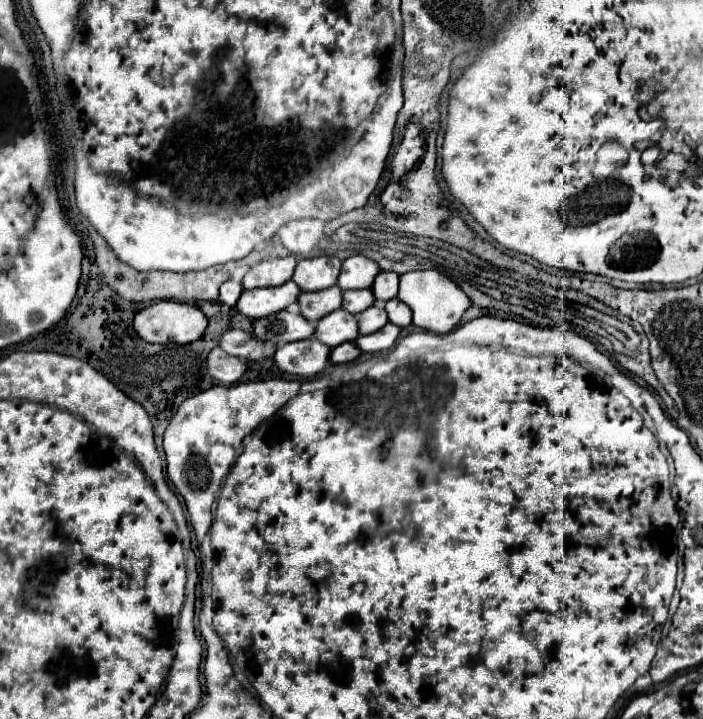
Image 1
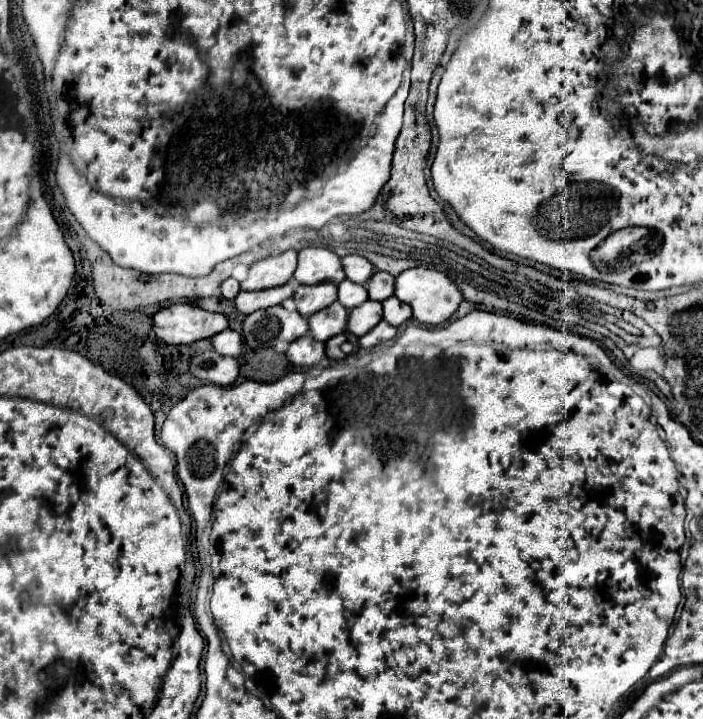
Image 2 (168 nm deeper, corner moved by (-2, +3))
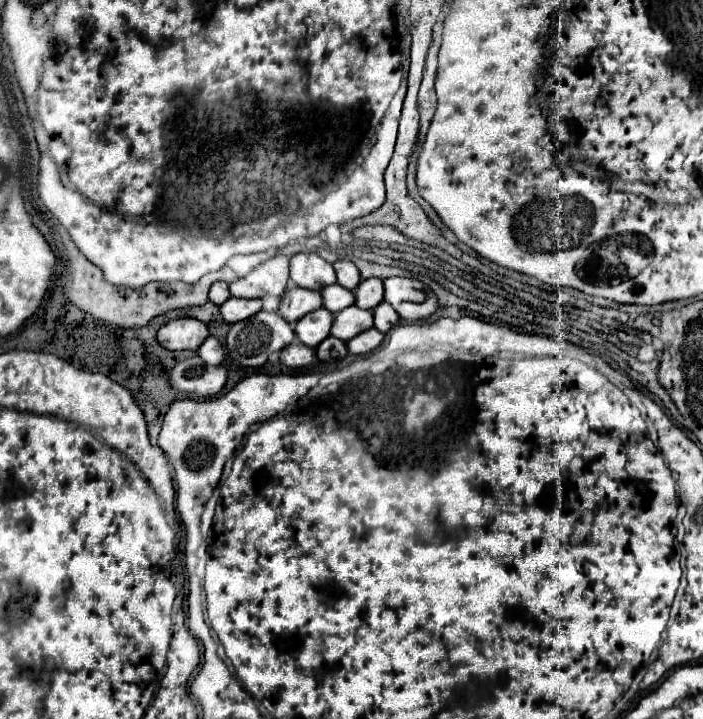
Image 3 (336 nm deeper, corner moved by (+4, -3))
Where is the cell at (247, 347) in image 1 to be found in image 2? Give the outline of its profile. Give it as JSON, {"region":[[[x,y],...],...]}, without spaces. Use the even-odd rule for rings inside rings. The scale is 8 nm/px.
{"region":[[[227,328],[211,338],[213,348],[223,356],[239,356],[243,352],[243,338],[239,332]]]}

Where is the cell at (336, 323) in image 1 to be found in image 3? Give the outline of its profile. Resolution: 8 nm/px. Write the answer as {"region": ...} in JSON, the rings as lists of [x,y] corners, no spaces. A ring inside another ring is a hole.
{"region":[[[319,308],[315,312],[309,312],[301,320],[297,320],[295,336],[305,346],[315,348],[317,344],[321,344],[321,340],[325,340],[329,336],[331,324],[333,324],[333,314],[329,310],[325,310],[325,308]]]}

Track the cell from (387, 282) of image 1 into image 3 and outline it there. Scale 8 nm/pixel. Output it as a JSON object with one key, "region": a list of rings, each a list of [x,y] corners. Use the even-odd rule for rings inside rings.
{"region":[[[379,278],[361,280],[355,290],[355,306],[373,310],[379,302],[383,302],[383,280]]]}

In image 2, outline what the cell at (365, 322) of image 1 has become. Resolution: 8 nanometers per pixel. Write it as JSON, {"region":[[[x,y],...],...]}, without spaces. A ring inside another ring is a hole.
{"region":[[[367,300],[349,312],[347,330],[353,332],[355,336],[363,336],[363,334],[367,334],[367,330],[375,328],[381,322],[381,318],[383,318],[381,302]]]}

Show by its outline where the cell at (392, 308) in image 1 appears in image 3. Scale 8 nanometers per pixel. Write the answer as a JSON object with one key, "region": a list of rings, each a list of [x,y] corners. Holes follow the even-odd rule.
{"region":[[[381,302],[379,306],[373,308],[373,318],[375,318],[375,328],[385,334],[385,332],[391,330],[391,326],[399,320],[399,314],[393,310],[391,304]]]}

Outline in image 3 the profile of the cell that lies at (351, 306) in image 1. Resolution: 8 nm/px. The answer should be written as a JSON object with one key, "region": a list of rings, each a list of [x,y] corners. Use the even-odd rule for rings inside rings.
{"region":[[[339,284],[325,286],[325,288],[321,290],[321,296],[323,296],[323,306],[325,306],[329,312],[333,312],[333,314],[341,312],[343,308],[347,308],[347,306],[351,306],[351,304],[355,302],[353,292],[351,292],[351,290],[345,290],[345,288],[339,286]]]}

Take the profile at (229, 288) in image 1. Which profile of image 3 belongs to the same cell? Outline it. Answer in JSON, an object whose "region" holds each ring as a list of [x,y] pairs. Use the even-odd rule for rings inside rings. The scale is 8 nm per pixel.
{"region":[[[215,282],[211,286],[211,292],[209,292],[209,300],[217,306],[221,306],[225,300],[229,300],[231,294],[229,294],[229,286],[225,282]]]}

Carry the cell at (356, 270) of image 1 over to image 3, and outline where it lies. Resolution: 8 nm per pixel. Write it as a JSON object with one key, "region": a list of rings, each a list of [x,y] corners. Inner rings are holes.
{"region":[[[337,260],[333,264],[335,272],[337,272],[337,282],[347,288],[347,290],[355,290],[357,284],[361,282],[361,276],[359,276],[359,270],[357,266],[351,262],[351,260]]]}

